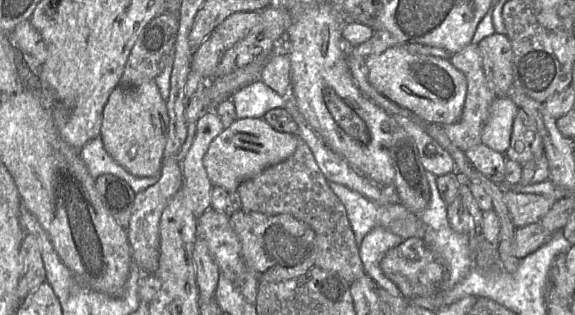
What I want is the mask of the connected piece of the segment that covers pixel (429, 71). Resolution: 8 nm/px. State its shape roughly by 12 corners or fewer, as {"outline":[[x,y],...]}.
{"outline":[[396,45],[365,58],[375,89],[423,120],[460,119],[467,79]]}

